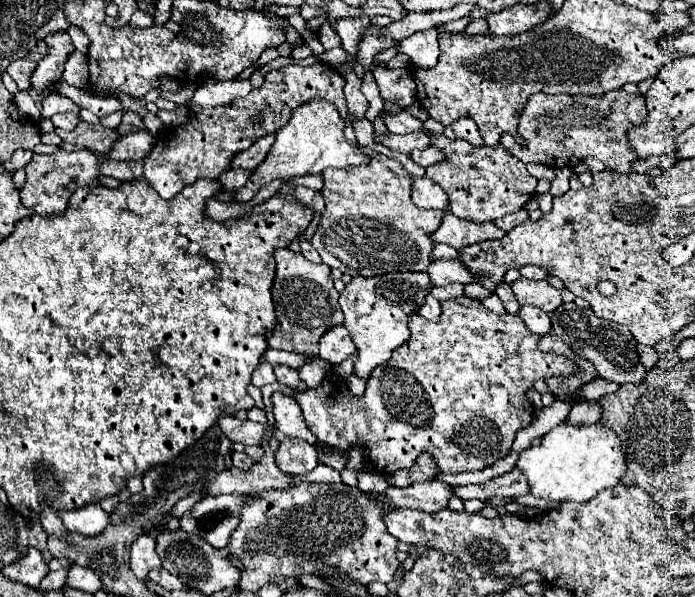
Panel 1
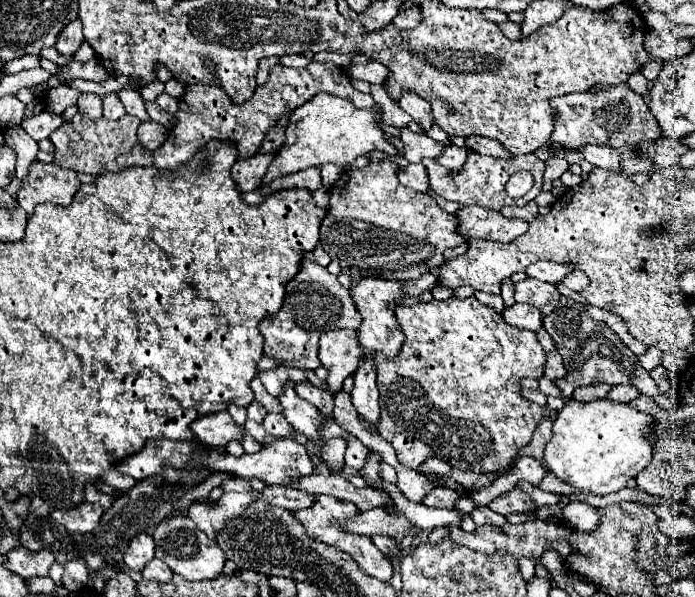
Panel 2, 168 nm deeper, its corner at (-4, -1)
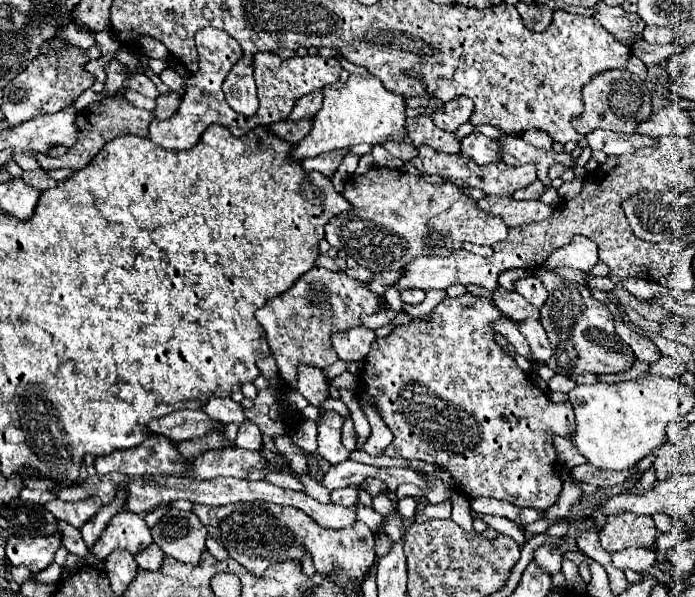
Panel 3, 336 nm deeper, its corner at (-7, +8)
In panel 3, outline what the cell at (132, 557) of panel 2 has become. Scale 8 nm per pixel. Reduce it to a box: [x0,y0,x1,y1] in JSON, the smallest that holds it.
[92,512,152,560]

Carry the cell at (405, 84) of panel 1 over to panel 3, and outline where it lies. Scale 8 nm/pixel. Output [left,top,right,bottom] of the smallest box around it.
[432,98,474,132]

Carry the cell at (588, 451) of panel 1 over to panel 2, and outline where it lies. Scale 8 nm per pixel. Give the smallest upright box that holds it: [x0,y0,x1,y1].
[543,399,653,495]

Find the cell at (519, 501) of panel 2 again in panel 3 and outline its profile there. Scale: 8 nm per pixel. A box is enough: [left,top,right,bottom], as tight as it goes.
[360,294,576,510]

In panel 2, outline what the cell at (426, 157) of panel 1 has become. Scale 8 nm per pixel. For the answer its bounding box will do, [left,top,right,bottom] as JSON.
[435,145,467,169]

